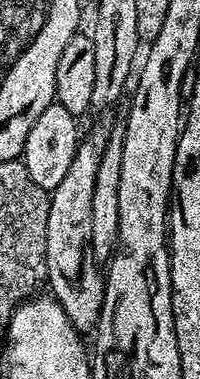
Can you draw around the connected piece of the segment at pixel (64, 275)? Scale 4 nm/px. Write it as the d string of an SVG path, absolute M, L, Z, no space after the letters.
M105 127L94 128L87 136L85 133L79 139L76 158L72 158L72 166L68 166L68 174L64 174L60 186L50 192L48 206L48 292L63 307L68 320L81 334L97 329L102 313L102 299L106 293L103 269L92 254L92 190L96 190L96 170L100 166L107 139L108 132Z

